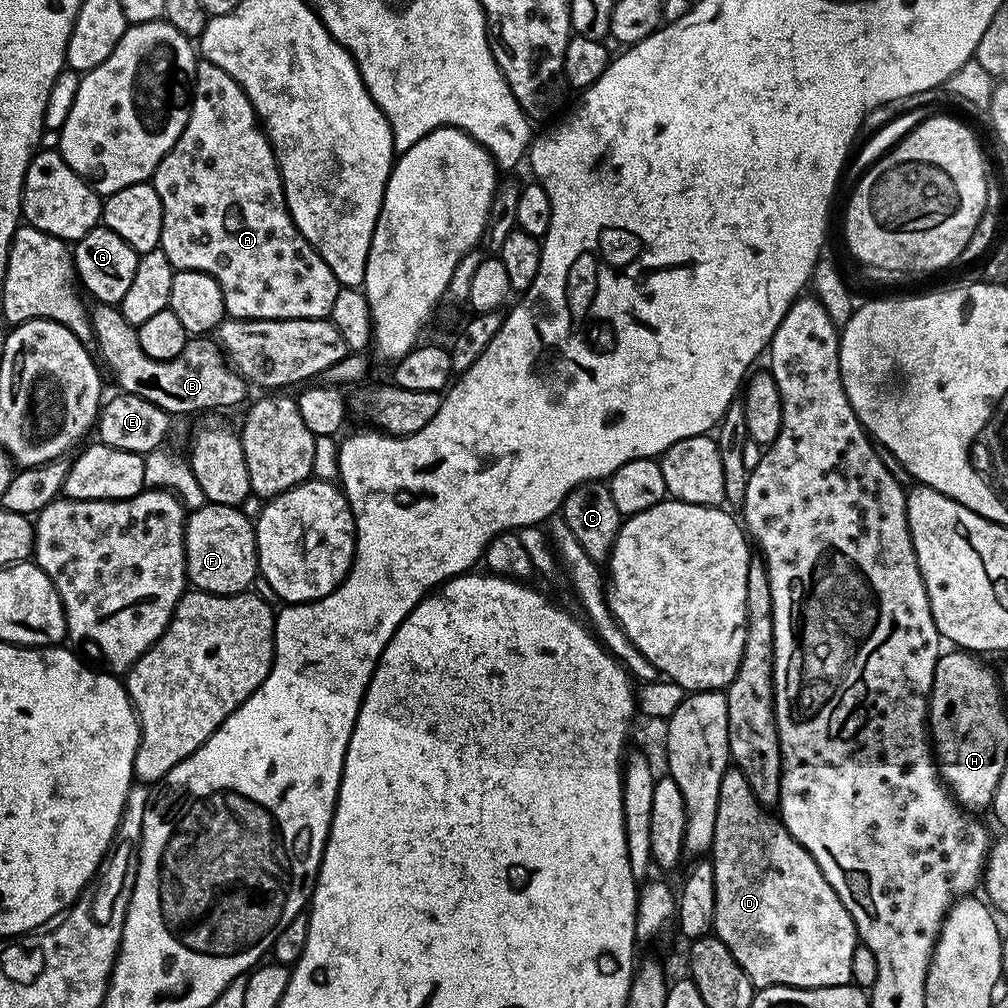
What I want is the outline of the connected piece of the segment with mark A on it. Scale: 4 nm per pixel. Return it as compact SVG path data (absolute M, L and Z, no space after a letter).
M201 59L196 65L196 79L192 90L192 102L188 109L188 121L174 146L162 158L162 162L152 175L151 186L158 194L162 202L162 234L160 235L160 246L166 254L166 258L172 263L176 270L198 270L210 274L222 286L222 298L224 299L224 311L234 320L322 320L331 313L334 306L334 298L341 290L341 284L334 278L330 266L322 262L322 258L306 242L306 238L294 226L291 214L288 213L284 187L280 177L280 168L276 165L276 155L272 153L272 147L268 137L264 135L264 129L260 127L260 121L256 119L256 111L246 98L242 86L226 74L214 62Z

